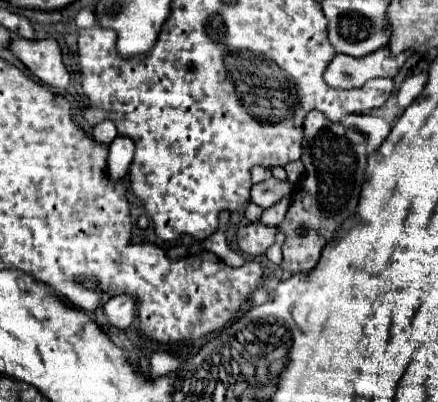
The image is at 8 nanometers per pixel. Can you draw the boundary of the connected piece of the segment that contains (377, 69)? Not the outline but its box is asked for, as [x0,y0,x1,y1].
[324,48,414,90]

